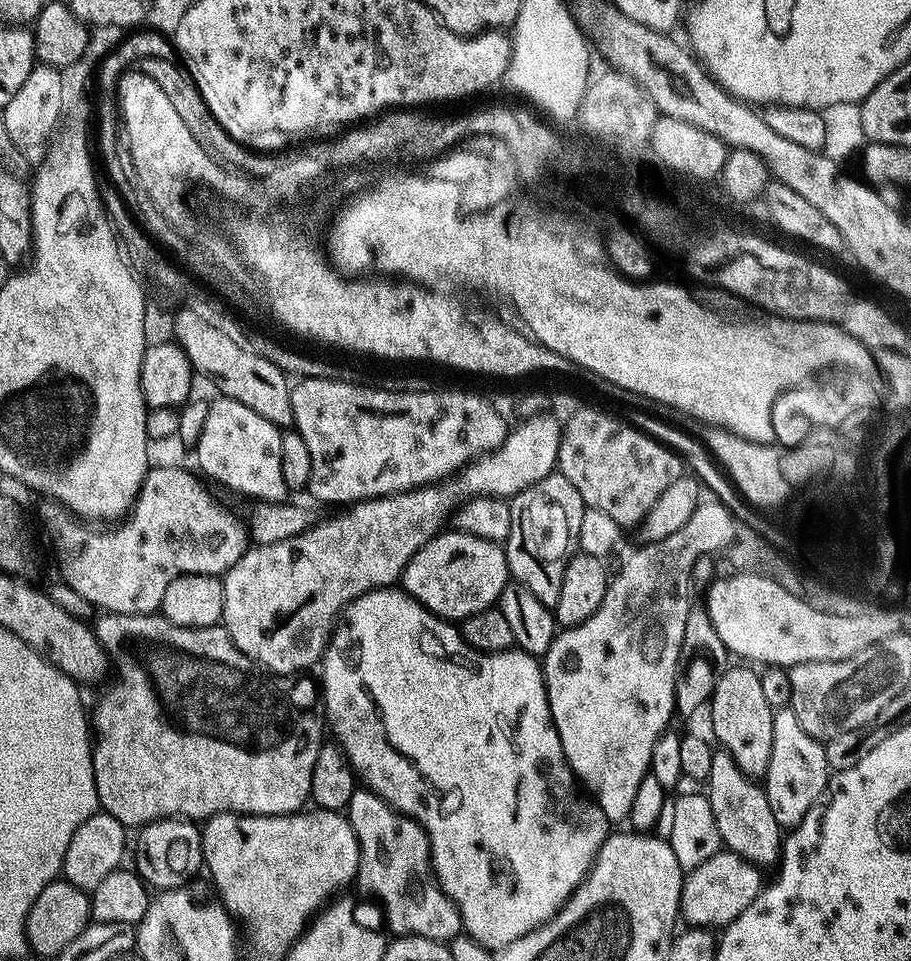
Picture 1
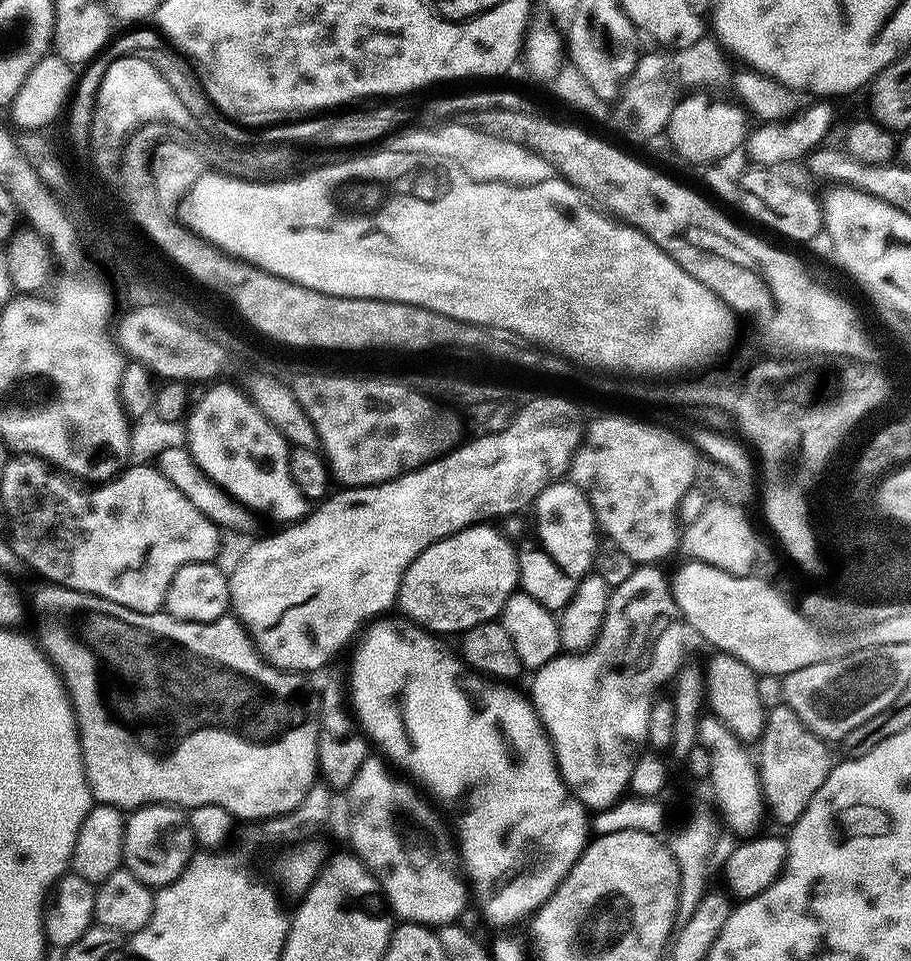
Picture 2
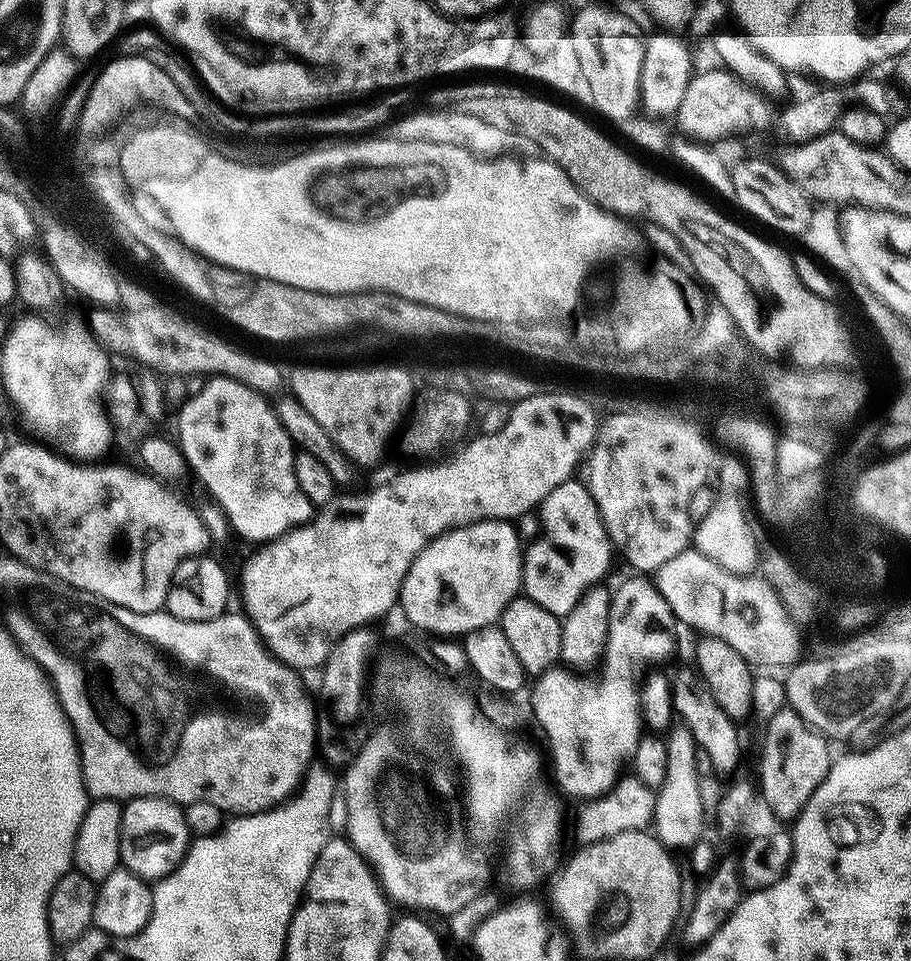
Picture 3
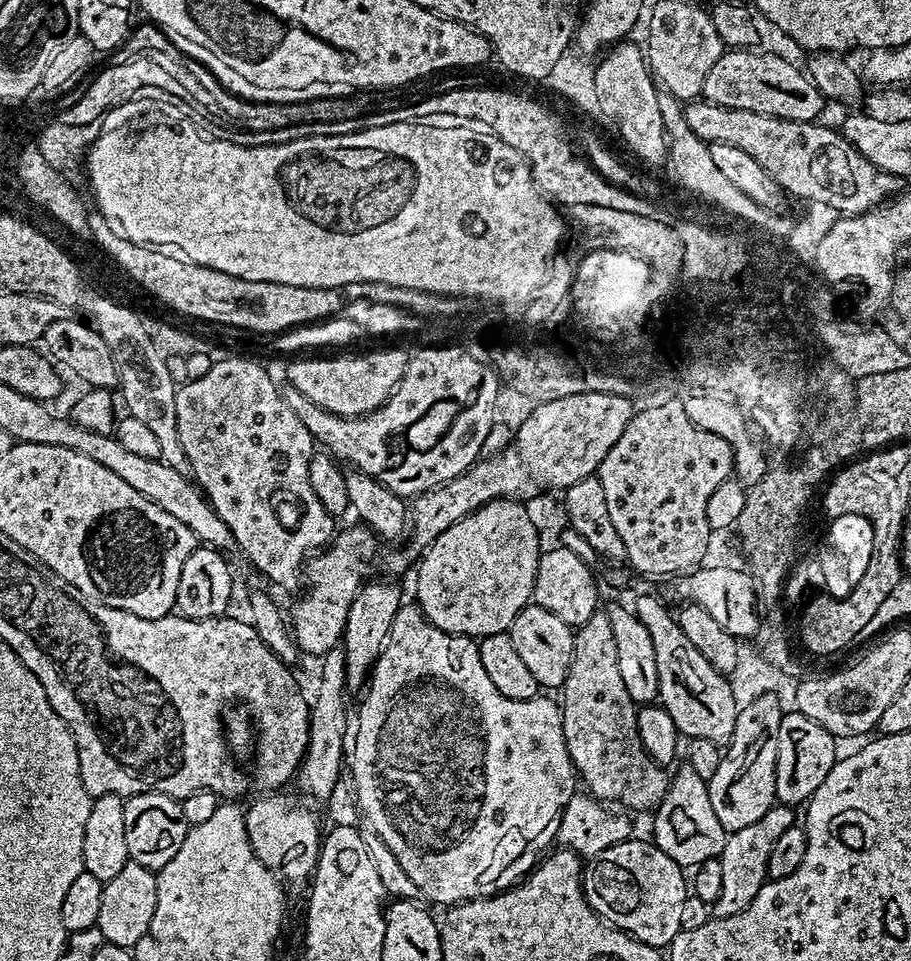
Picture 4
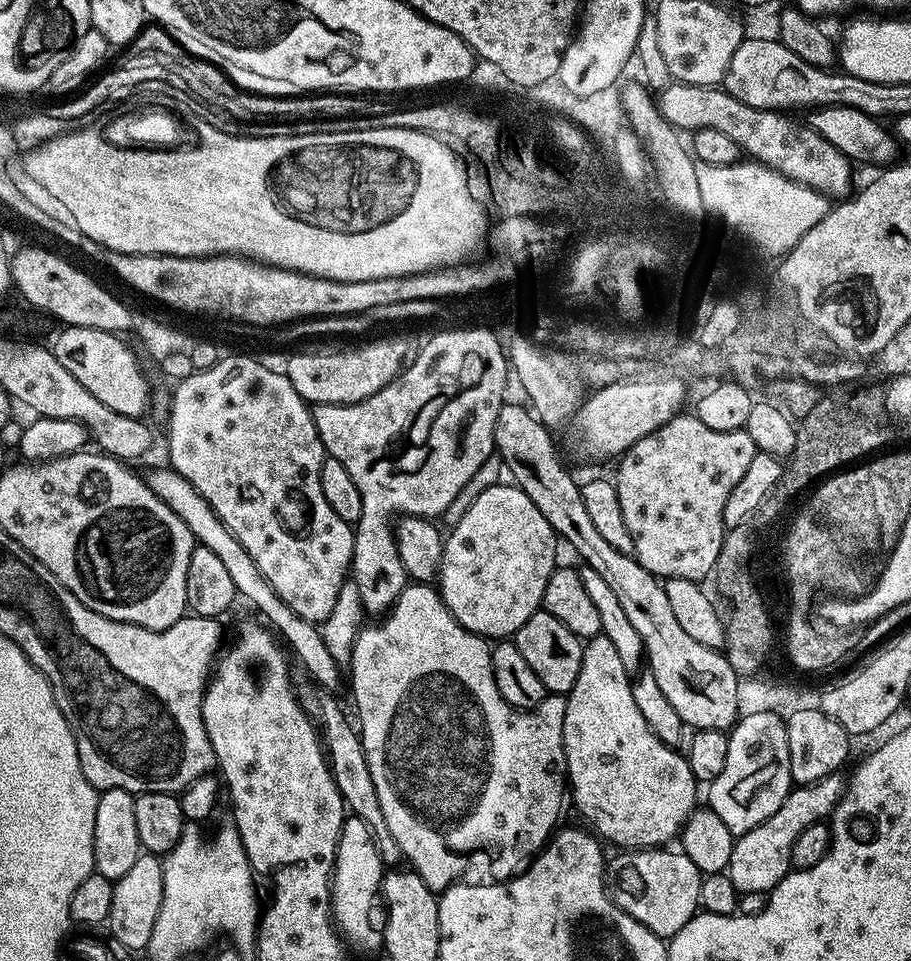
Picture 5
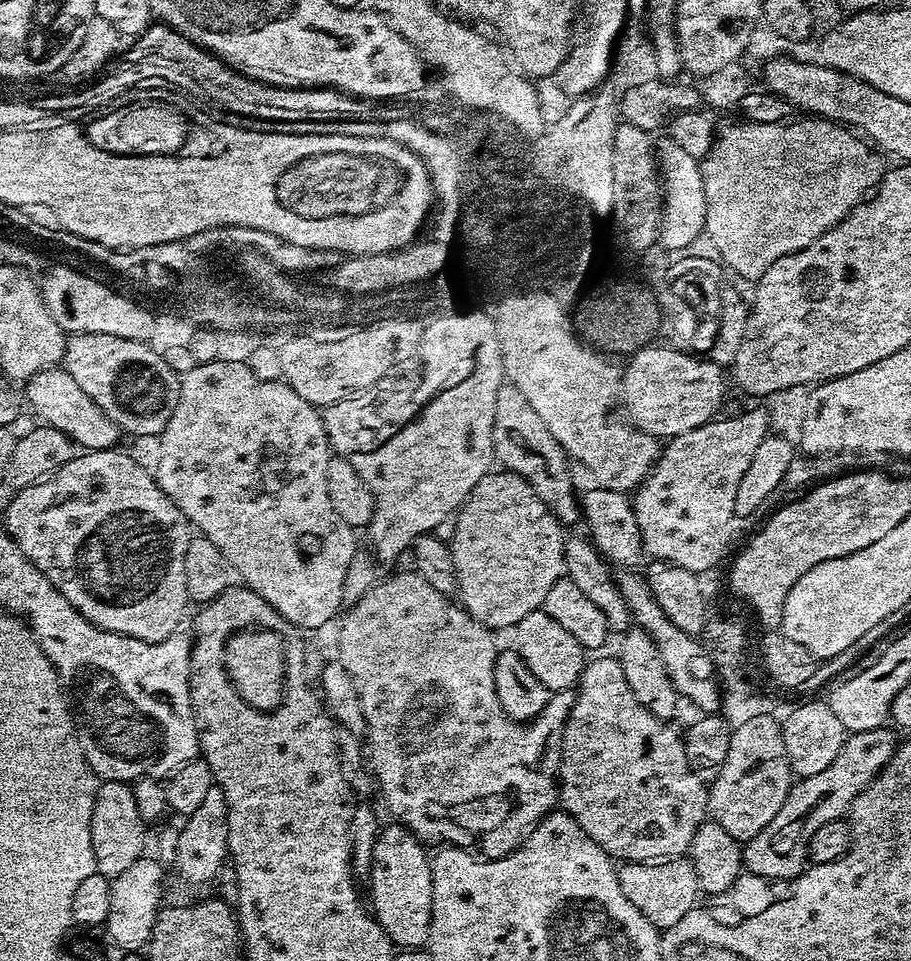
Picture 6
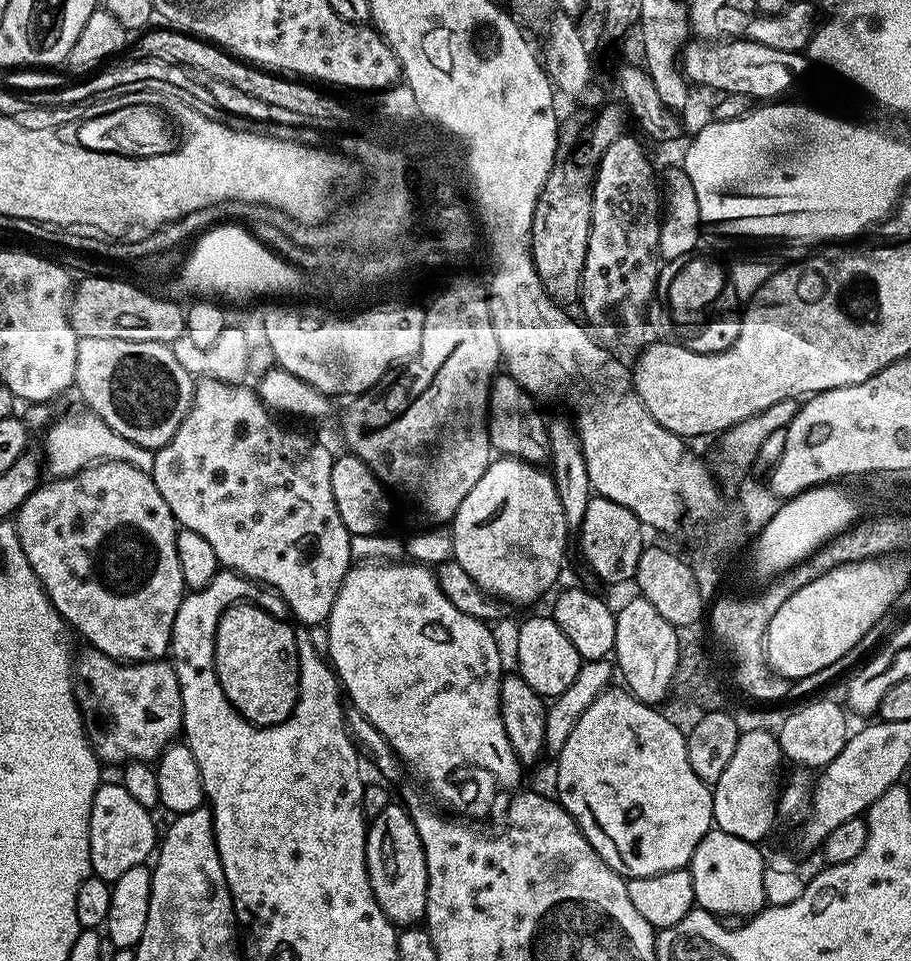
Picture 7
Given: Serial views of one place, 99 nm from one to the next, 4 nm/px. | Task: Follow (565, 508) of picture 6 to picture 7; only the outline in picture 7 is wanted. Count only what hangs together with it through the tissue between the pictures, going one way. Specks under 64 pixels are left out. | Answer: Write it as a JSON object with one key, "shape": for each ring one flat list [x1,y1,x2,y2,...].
{"shape":[[500,374,493,379,492,389,488,395,488,437,492,440,493,449,505,456,517,456,531,464,547,465,550,461,550,438,546,416,536,409,537,401,515,378]]}

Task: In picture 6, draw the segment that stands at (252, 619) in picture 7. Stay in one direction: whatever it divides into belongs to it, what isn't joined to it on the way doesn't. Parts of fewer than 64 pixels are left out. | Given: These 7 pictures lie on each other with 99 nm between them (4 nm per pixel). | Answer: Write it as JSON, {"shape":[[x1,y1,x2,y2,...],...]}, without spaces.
{"shape":[[265,628,233,632,224,647,224,669,234,690,251,708,272,712,284,700,284,637]]}

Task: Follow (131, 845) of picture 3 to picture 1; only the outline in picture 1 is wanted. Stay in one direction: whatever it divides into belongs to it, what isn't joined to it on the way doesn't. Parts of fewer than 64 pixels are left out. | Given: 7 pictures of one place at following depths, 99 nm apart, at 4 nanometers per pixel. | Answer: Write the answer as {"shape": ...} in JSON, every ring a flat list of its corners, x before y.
{"shape":[[183,818,155,820,152,824,145,824,134,836,134,848,136,844,134,871,136,875,152,890,183,889,184,883,196,871,201,871,204,863,200,833,201,829,193,821]]}

